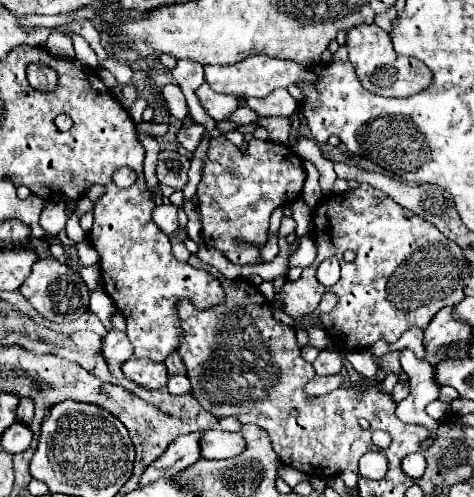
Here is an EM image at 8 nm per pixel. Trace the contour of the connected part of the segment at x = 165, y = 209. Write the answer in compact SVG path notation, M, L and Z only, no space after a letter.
M162 204L162 206L156 206L154 212L152 212L152 222L156 222L156 226L164 232L164 234L172 234L180 228L178 224L178 208L172 206L172 204Z

